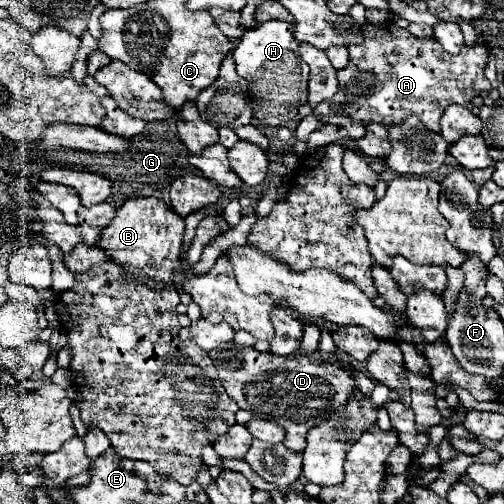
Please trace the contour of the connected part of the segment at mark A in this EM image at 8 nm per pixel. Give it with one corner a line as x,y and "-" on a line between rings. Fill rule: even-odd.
393,22
365,24
361,30
365,36
365,42
349,48
349,66
337,72
339,90
341,90
339,94
343,94
345,104
349,104
349,108
343,108
343,112
347,112
347,116
351,116
353,120
393,126
405,120
409,114
417,114
429,130
439,132
439,120
449,104
467,106
483,90
491,90
491,84
483,74
489,62
489,50
483,48
481,44
463,46
463,50
457,56
451,56
443,52
443,46
433,36
417,38

